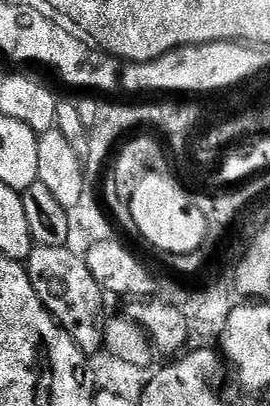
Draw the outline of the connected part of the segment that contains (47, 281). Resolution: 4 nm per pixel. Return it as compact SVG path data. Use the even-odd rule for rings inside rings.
M38 244L33 247L24 267L43 306L78 344L79 350L87 357L101 353L104 336L100 316L106 296L91 275L87 259L66 246Z

